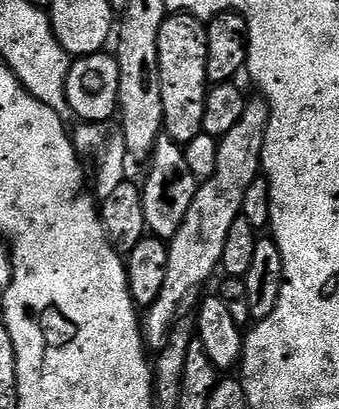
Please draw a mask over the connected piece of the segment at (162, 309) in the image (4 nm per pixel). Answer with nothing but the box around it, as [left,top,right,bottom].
[141,98,269,349]

